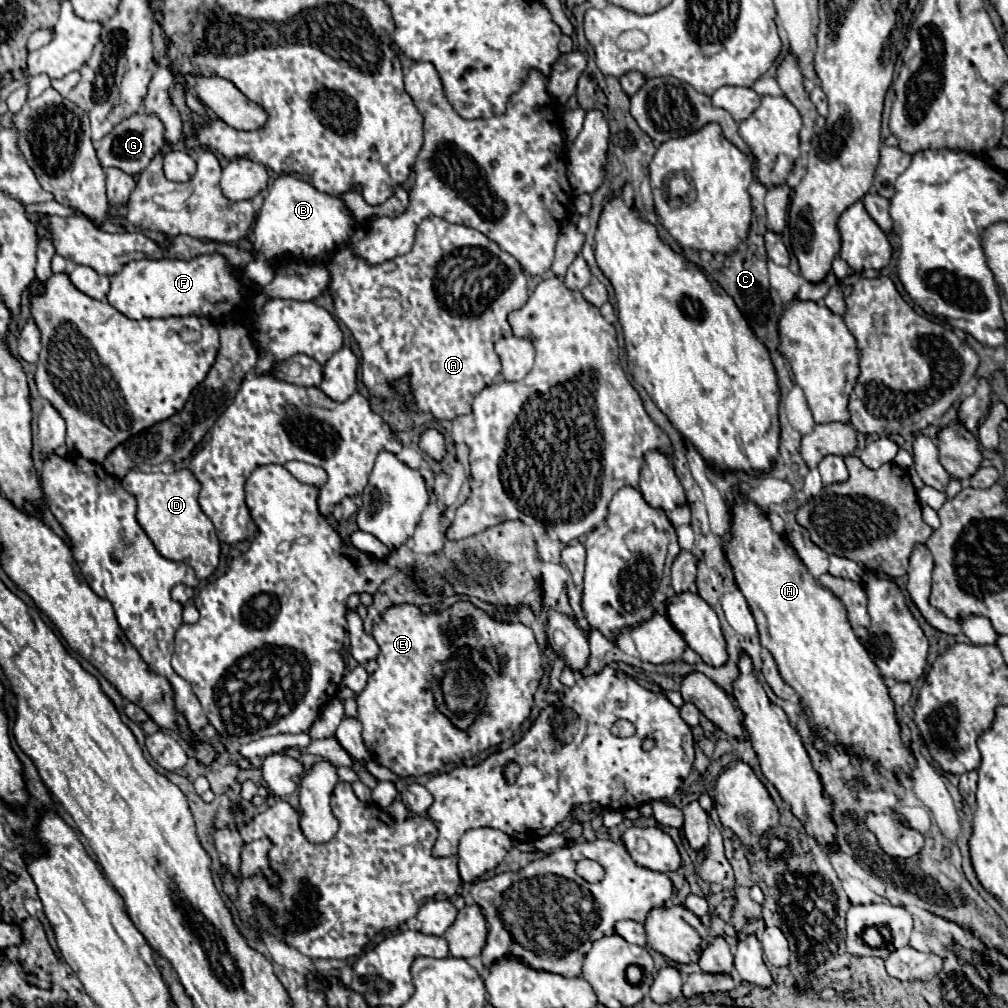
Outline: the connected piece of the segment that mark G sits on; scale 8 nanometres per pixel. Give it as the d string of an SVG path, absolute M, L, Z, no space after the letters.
M136 112L130 118L116 124L112 128L112 132L106 134L98 142L98 158L100 158L102 168L118 166L118 168L124 168L124 172L140 174L150 164L150 160L160 152L162 146L164 146L164 124L162 124L162 120L158 120L158 116L154 116L154 114Z

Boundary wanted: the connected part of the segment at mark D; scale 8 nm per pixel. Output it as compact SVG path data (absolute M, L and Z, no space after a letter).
M186 468L174 470L172 474L144 474L140 470L130 470L120 482L126 488L126 492L130 492L136 498L136 520L148 534L156 550L168 560L184 560L188 566L194 568L198 580L212 576L220 558L220 542L216 538L214 524L198 504L198 492L202 486L198 484L198 480L194 480L194 474Z

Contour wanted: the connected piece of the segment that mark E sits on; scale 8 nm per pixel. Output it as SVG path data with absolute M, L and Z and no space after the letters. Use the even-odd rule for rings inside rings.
M456 602L450 608L432 614L424 614L414 604L400 604L400 606L394 604L384 610L378 622L374 622L372 638L380 646L380 656L376 658L378 668L370 676L364 692L358 696L358 718L362 722L364 744L372 754L372 758L380 766L386 766L392 772L396 772L398 776L416 778L422 774L438 772L446 764L470 760L476 754L492 746L498 746L504 740L510 740L528 720L534 704L534 694L544 676L544 668L542 668L542 650L538 648L532 630L522 622L508 624L494 620L484 610L476 608L472 602ZM460 648L470 650L470 662L476 666L486 688L486 702L480 714L468 726L468 730L460 730L456 724L452 724L448 716L444 716L434 706L434 692L432 692L434 664L452 660Z

